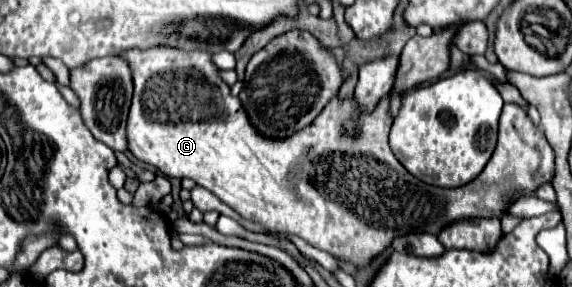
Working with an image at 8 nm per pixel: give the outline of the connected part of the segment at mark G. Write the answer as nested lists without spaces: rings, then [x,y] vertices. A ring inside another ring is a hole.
[[[154,46],[150,50],[130,50],[120,56],[130,62],[134,78],[126,138],[128,150],[140,162],[154,166],[166,178],[192,178],[234,208],[242,218],[258,222],[274,232],[296,234],[332,256],[350,260],[354,266],[370,264],[370,260],[390,246],[396,236],[412,232],[438,234],[442,226],[460,218],[502,216],[502,208],[508,206],[504,196],[510,190],[522,190],[526,196],[532,196],[542,182],[554,176],[554,152],[544,132],[530,122],[525,108],[513,103],[503,106],[498,120],[498,144],[480,176],[462,188],[446,190],[418,182],[418,178],[394,158],[388,146],[388,132],[392,126],[388,96],[372,114],[360,116],[362,128],[356,138],[346,138],[342,134],[342,122],[354,112],[354,98],[342,102],[336,96],[310,126],[300,130],[300,134],[286,140],[268,140],[250,126],[240,100],[234,98],[228,84],[222,82],[208,52],[180,52],[168,46]]]

